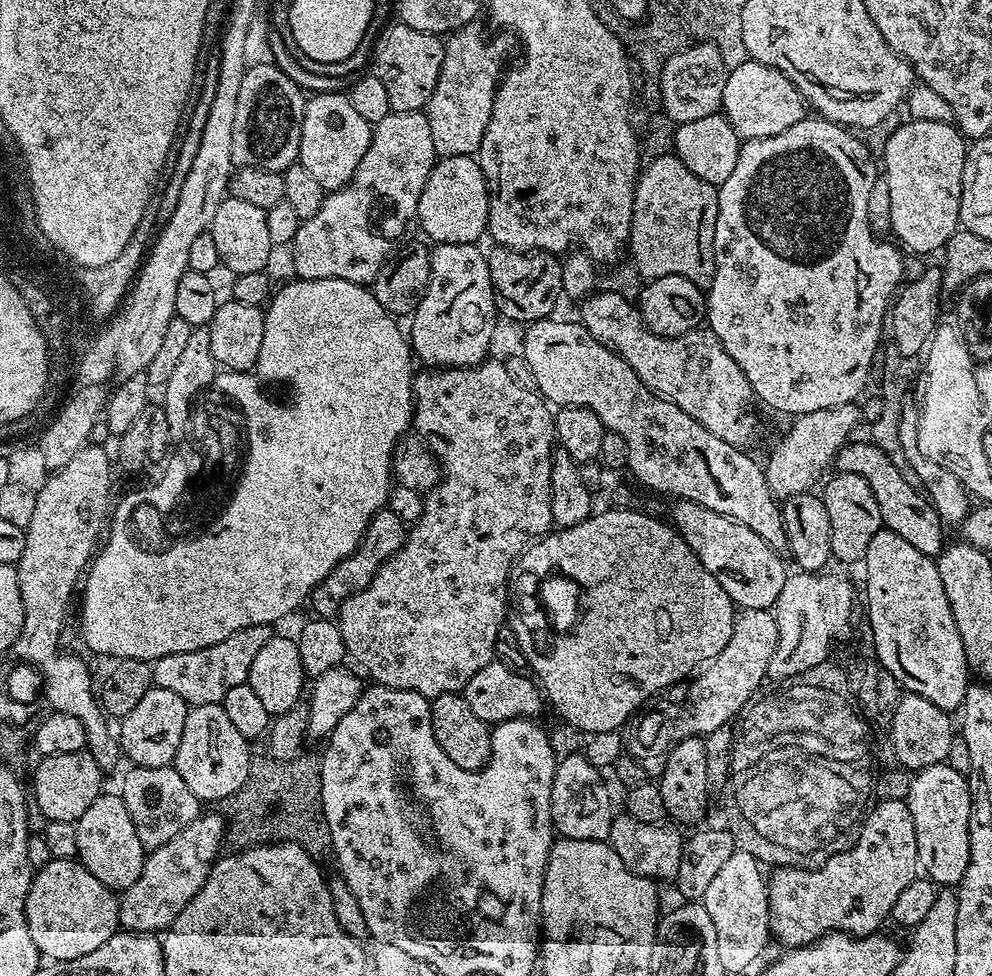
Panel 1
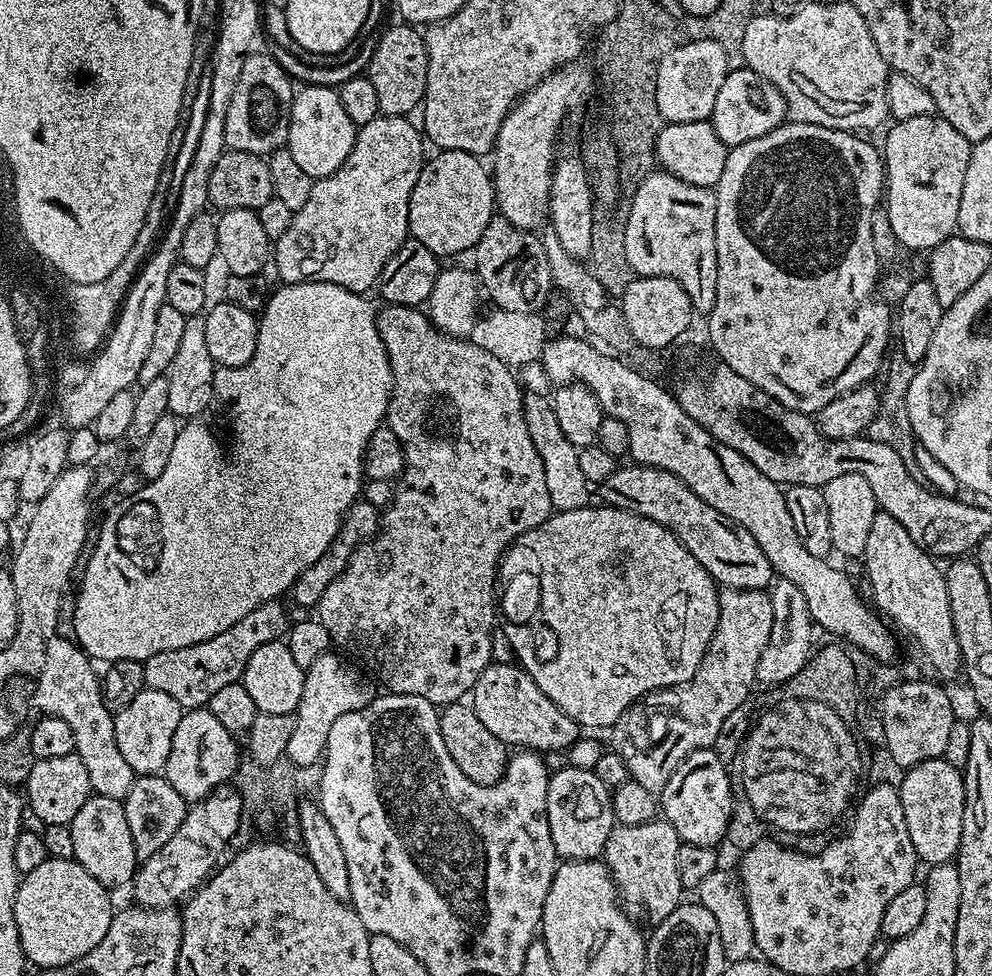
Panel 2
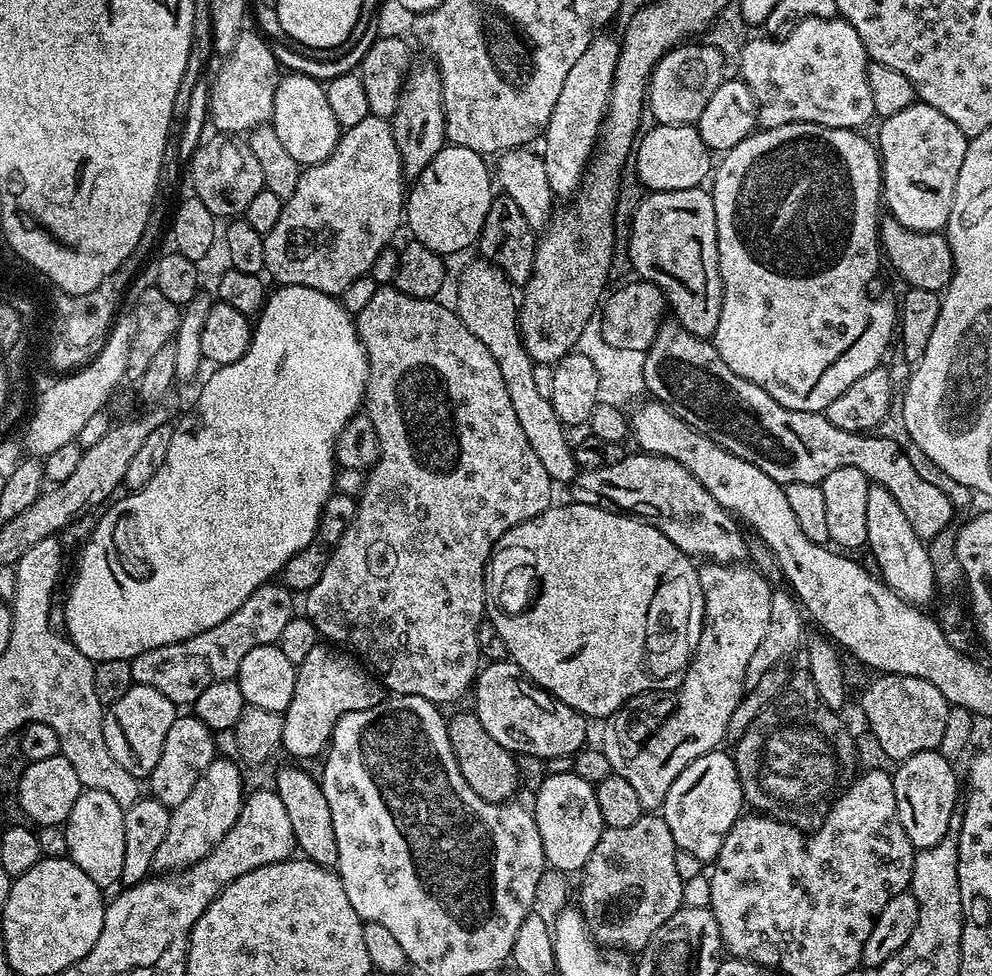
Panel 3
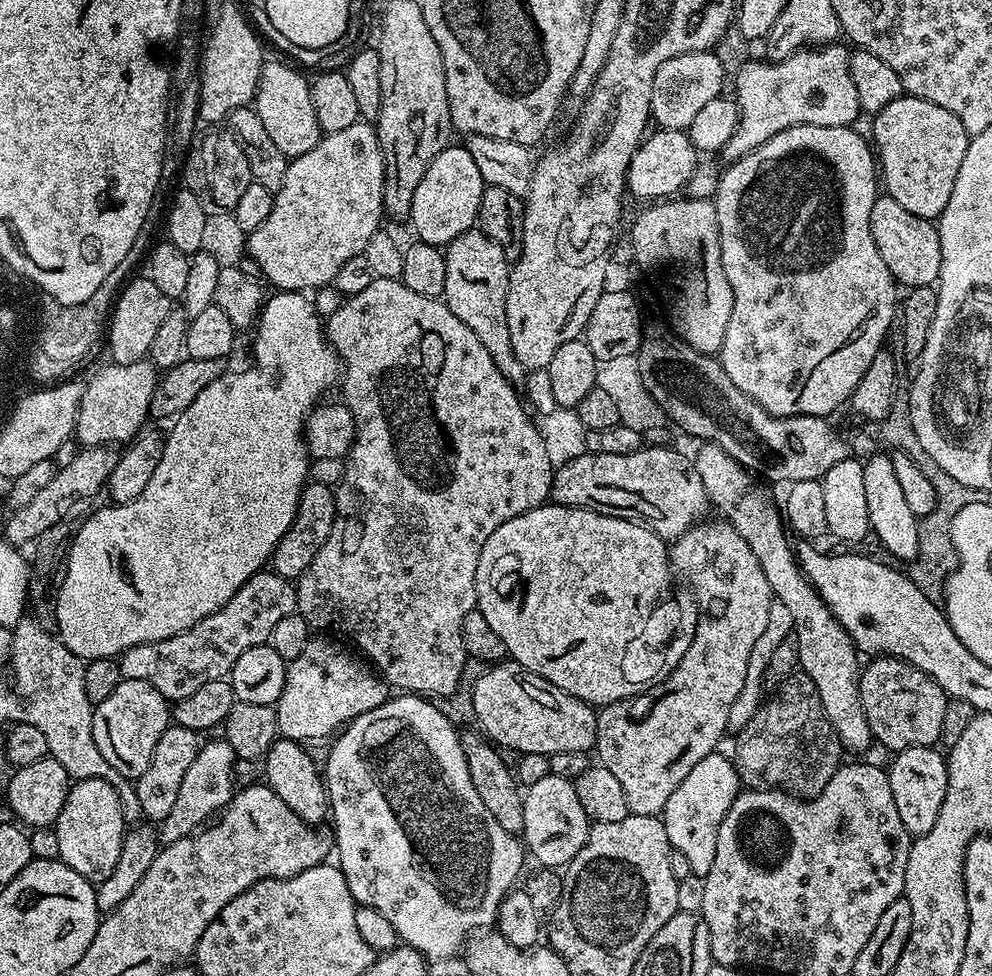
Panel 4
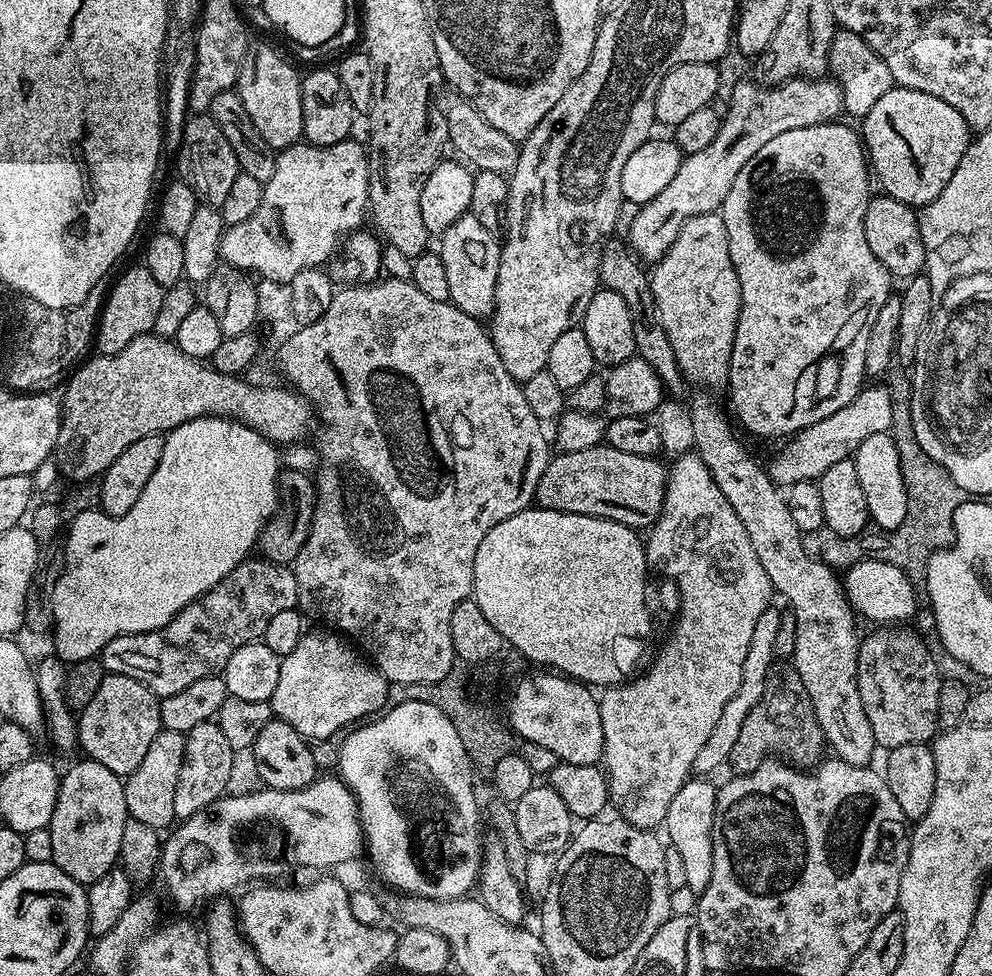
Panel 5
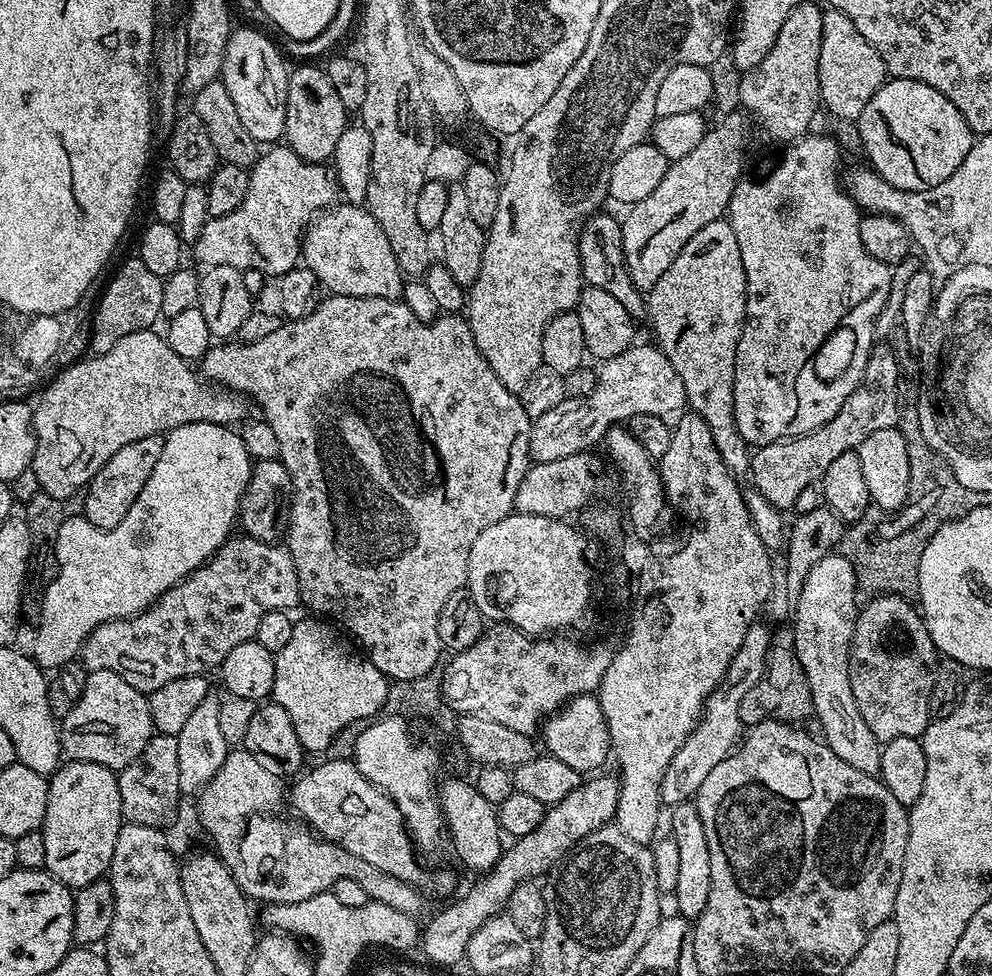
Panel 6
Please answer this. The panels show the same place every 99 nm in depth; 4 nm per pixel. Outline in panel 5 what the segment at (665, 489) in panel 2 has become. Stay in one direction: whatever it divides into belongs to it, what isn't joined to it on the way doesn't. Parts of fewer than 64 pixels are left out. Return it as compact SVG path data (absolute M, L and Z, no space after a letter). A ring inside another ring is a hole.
M607 442L590 446L586 450L574 450L553 455L549 459L542 478L538 478L535 503L546 510L558 510L566 514L586 514L622 522L627 528L637 530L651 529L664 509L664 491L668 485L668 468L660 465L655 456L626 454L623 450L614 450Z

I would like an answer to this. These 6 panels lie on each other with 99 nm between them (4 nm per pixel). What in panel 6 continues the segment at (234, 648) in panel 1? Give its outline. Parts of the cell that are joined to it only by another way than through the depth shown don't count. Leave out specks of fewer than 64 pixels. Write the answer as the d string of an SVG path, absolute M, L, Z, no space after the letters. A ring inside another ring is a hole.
M236 534L210 557L207 564L163 592L145 612L126 620L108 620L97 626L86 638L79 659L88 672L114 670L114 674L122 674L134 690L147 694L166 686L166 682L174 682L174 678L203 676L211 673L211 668L212 671L219 669L234 646L242 646L242 642L256 638L262 614L270 610L292 610L299 604L298 570L294 570L294 558L287 547L280 542L267 544Z

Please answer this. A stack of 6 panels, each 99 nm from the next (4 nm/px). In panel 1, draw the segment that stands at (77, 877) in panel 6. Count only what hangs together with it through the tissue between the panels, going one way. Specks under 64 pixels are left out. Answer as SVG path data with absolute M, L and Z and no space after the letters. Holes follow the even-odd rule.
M105 791L94 802L82 818L75 821L78 834L78 850L76 855L98 882L113 890L123 890L138 882L138 874L142 874L142 866L146 850L142 842L138 842L138 833L134 830L134 821L126 811L126 802L115 791Z

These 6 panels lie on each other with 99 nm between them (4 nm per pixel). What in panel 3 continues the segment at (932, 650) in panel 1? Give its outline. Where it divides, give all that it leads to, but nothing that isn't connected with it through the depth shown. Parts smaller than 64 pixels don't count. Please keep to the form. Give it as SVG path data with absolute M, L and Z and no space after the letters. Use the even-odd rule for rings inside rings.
M869 483L866 494L866 534L868 535L867 551L872 551L876 564L880 567L879 579L892 588L906 602L917 606L928 606L938 596L934 566L928 553L928 544L914 534L910 518L902 514L902 506L886 490L886 486Z

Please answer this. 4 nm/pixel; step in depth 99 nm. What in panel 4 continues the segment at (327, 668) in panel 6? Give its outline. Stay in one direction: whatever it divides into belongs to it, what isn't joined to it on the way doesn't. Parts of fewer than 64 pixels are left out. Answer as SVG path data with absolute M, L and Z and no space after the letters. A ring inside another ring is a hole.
M309 639L308 644L302 650L302 654L298 654L298 658L287 661L286 686L282 686L282 694L274 705L276 730L283 739L301 742L323 740L331 737L337 730L351 724L354 718L382 706L390 699L390 688L384 677L373 671L359 655L356 655L357 657L351 656L342 645L335 644L332 641L335 639L320 639L324 640Z

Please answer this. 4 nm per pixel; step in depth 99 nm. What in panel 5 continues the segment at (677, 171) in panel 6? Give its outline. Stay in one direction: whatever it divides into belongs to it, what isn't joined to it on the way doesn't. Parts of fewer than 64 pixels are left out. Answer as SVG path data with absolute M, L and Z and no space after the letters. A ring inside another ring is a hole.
M745 78L734 86L734 92L727 100L725 108L728 109L723 109L720 129L714 142L710 142L710 146L705 146L703 150L698 150L698 154L684 156L678 166L678 174L674 174L673 180L662 189L662 194L639 205L637 217L630 226L626 240L631 251L641 261L655 262L662 259L674 244L674 238L678 236L682 226L690 222L690 218L707 212L719 212L724 207L726 194L730 194L730 186L734 186L734 178L738 178L742 166L746 166L746 162L750 162L750 158L754 158L754 154L758 154L758 150L762 150L766 142L778 138L778 134L786 134L786 130L802 130L802 126L818 126L835 121L839 117L836 115L844 112L844 103L842 90L831 78L797 78L771 86Z

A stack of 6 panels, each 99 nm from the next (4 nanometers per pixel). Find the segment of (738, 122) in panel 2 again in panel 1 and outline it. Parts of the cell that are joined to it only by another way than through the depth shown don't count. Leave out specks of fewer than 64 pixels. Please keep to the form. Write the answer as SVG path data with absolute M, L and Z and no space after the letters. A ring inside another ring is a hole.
M751 58L725 75L720 107L741 141L782 134L782 130L790 130L790 126L806 116L805 98L794 82L786 74Z

